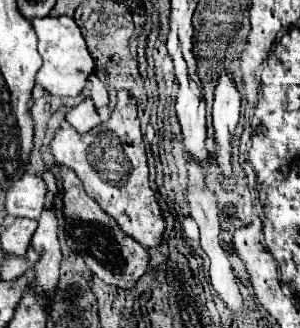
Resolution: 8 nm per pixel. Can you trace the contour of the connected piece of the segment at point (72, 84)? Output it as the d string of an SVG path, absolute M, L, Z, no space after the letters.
M42 17L30 19L30 23L38 35L38 47L42 57L42 67L36 75L36 85L42 85L42 89L50 95L74 97L82 93L88 75L94 71L94 61L86 49L78 25L70 17Z

